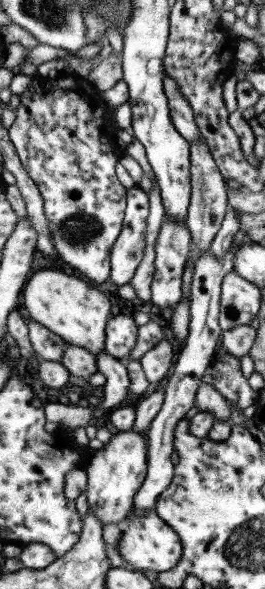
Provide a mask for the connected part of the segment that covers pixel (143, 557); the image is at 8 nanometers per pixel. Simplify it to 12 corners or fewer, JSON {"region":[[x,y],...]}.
{"region":[[151,508],[124,517],[116,549],[134,570],[181,561],[177,534]]}

